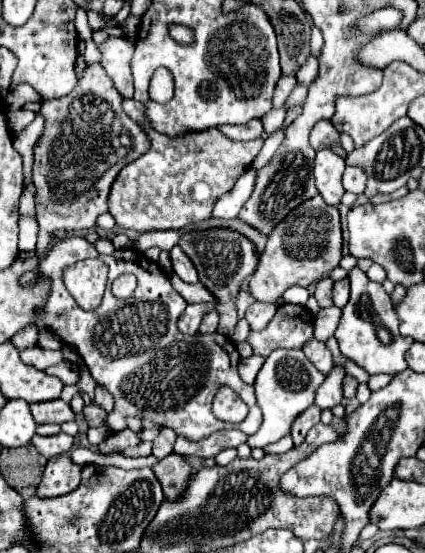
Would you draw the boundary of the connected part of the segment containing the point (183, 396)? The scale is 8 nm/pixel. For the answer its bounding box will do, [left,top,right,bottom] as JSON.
[20,236,262,454]

